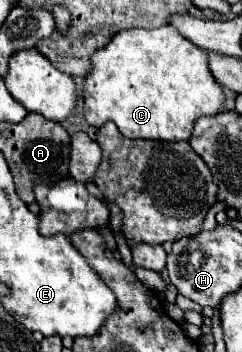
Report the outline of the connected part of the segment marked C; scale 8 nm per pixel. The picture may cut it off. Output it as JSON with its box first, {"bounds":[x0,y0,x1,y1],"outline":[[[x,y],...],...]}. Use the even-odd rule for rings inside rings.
{"bounds":[85,25,225,141],"outline":[[[165,25],[159,29],[125,29],[119,31],[107,47],[99,49],[91,57],[93,71],[85,77],[85,119],[89,125],[101,127],[105,121],[113,121],[127,139],[151,139],[151,141],[187,141],[193,131],[193,123],[201,115],[217,115],[223,111],[225,95],[223,87],[211,77],[207,51],[185,39],[175,27]]]}

